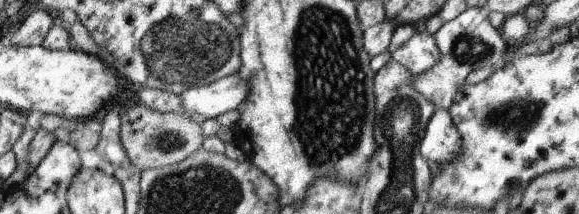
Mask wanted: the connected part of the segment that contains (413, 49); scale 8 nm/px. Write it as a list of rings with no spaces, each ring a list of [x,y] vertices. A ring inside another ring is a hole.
[[[416,33],[398,46],[396,50],[391,51],[392,60],[402,64],[408,72],[414,76],[426,72],[440,60],[440,52],[436,48],[436,42],[433,35],[426,33]]]

